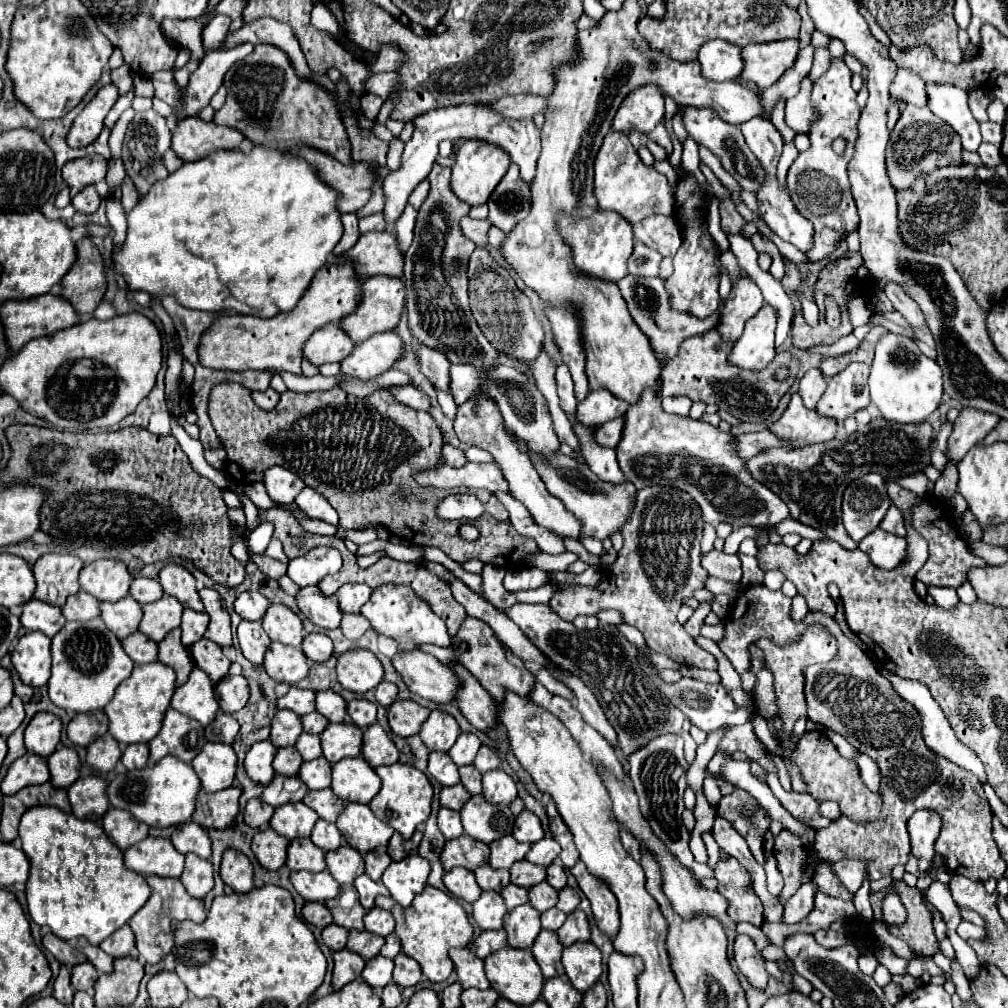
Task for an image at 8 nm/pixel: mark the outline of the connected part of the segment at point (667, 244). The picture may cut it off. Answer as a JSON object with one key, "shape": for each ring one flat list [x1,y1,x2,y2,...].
{"shape":[[647,216,641,222,633,224,633,236,635,240,641,240,645,246,657,250,661,256,675,256,683,234,679,230,679,224,673,216]]}

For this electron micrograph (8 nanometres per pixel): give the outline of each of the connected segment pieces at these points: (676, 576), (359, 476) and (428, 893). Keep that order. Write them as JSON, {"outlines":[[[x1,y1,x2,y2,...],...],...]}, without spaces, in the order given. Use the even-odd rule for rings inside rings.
{"outlines":[[[657,484,639,490,631,518,619,528,625,542,617,560,609,566,609,573,603,570,595,588,553,582,557,590,549,600,549,606,563,620,573,620,579,614,595,616,599,610,615,608,623,614,627,624,643,632,651,650,665,654,679,664,717,670,715,656,699,648,677,620,681,602,691,598,693,590,703,588,707,580,707,570,701,566,699,548,703,524,701,508,687,492]],[[223,382,211,390,207,412,215,432,227,444,225,472,239,486,243,482,259,482,263,478,263,470,269,466,283,466,293,474,299,474,305,486,327,498,327,502,337,510,339,524,343,528,361,528,367,522,377,522,407,542,441,548,451,560,459,564,477,558,493,566,503,564,503,568,521,568,525,564,525,556,539,550,533,538,517,534,509,522,493,522,493,526,481,526,481,538,477,542,465,542,459,538,459,520,439,520,435,516,437,502,449,492,439,488,419,488,417,482,411,480,411,474,415,474,415,470,425,470,427,466,441,466,441,432,431,414,399,404,387,390,373,392,365,398,347,394,343,388,309,394,287,390,281,394,279,404,271,412,265,412,253,402,251,394,247,394,243,386,237,386,235,382]],[[425,886,425,890,415,896,415,900,411,902,409,908,399,906,393,898,385,898,385,896,377,898,377,906,393,912,393,916,397,920,395,934,399,930,397,936,401,940,401,948,407,956,411,956,413,960,419,962,423,974,431,982,447,980,453,970,453,962,447,954,449,948,465,948,473,936,473,926,469,924,469,918,467,918,467,912,463,910,463,906,455,898,451,898,449,894,445,894,433,886]]]}

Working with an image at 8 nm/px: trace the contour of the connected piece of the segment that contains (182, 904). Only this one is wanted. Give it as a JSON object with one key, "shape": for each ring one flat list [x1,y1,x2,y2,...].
{"shape":[[147,876,147,882,151,886,151,898,147,900,147,904,131,918,129,926,135,932,135,946,139,950,139,954,149,962,149,964,157,964,159,960,163,960,175,946,175,930,181,922,185,920,193,920,195,924,205,922,207,914,205,914,205,906,203,900,193,898,185,886,181,884,179,878,161,878,161,876]]}

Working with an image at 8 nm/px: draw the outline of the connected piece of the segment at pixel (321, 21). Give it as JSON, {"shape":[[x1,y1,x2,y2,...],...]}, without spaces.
{"shape":[[317,3,315,7,311,13,312,26,336,37,339,33,339,26,334,16,327,8,324,8,325,5,323,3]]}

